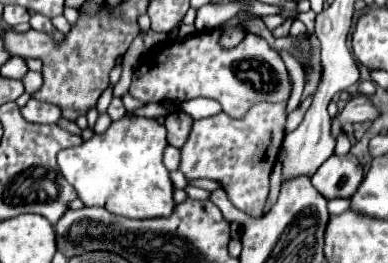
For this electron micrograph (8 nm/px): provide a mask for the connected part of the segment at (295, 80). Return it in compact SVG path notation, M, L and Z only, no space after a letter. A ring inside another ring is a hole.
M281 50L279 54L287 67L293 84L292 94L287 102L287 114L289 114L298 107L301 101L305 85L305 73L300 63L286 50Z

